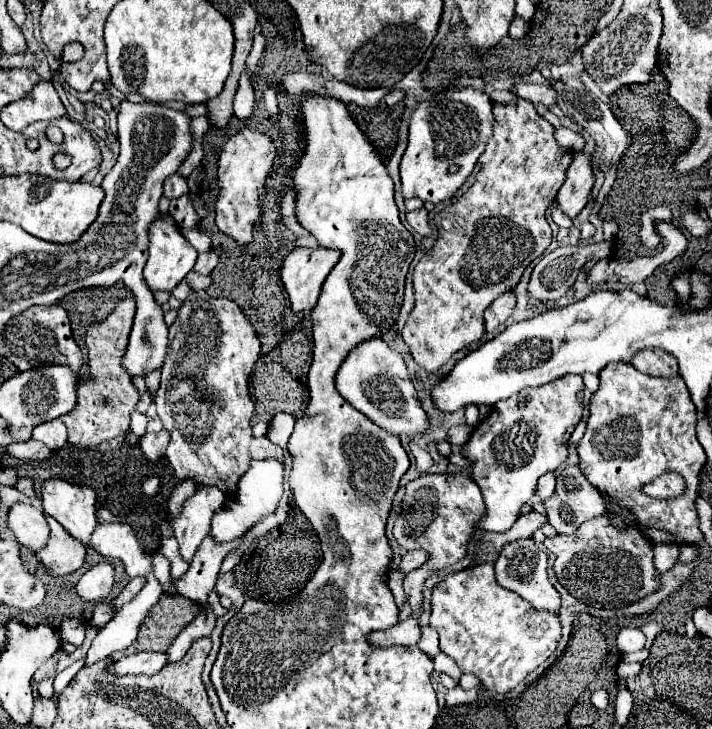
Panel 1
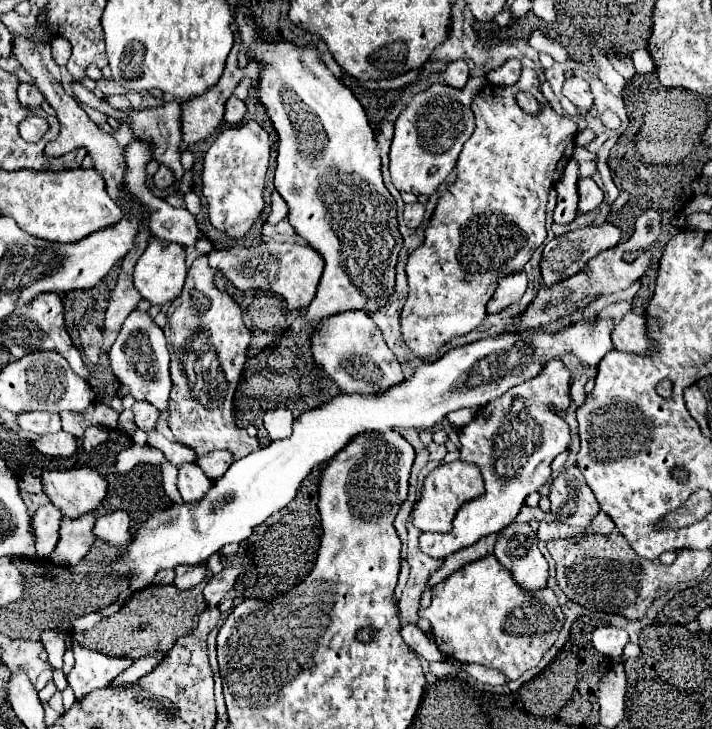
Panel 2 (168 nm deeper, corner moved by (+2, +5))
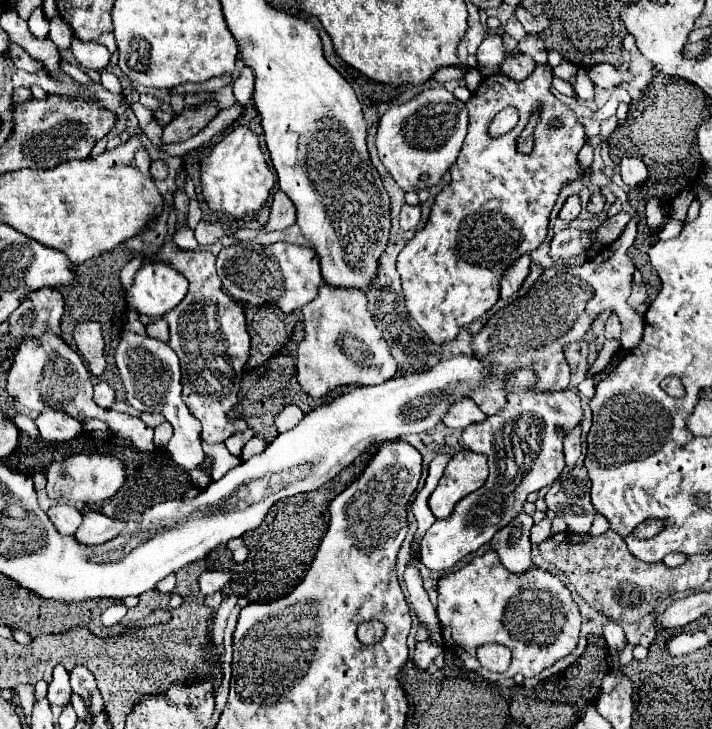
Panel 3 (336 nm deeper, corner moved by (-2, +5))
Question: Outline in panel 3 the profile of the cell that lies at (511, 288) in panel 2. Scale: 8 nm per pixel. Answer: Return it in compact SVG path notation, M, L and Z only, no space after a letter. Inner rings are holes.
M524 254L504 272L504 278L500 284L500 298L506 300L506 298L514 296L520 290L520 286L528 274L530 274L530 256Z

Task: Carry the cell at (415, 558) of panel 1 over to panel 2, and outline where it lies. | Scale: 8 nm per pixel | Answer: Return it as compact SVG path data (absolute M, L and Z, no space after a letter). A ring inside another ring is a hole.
M550 360L536 378L510 388L504 396L496 398L492 404L480 408L476 418L458 432L458 438L460 438L460 450L462 450L460 460L474 462L484 476L484 494L474 500L468 500L466 504L460 506L450 532L446 532L446 534L422 532L420 550L424 554L428 554L430 558L444 560L450 554L476 544L480 538L484 538L488 534L496 534L502 528L506 528L518 516L518 512L524 504L524 498L550 480L552 460L568 448L570 428L564 420L568 406L570 406L570 370L560 360Z

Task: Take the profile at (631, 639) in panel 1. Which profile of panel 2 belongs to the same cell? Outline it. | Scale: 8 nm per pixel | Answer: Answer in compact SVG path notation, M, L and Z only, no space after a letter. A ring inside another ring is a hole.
M600 626L592 634L592 644L600 654L612 660L620 660L622 650L628 644L628 632L614 626Z

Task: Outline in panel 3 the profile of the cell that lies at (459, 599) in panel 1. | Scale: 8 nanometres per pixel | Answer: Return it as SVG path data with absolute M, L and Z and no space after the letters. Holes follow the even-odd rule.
M488 550L456 572L448 572L438 580L438 620L442 642L456 652L466 670L474 670L490 682L512 678L514 674L536 676L556 660L576 648L580 632L580 612L570 590L550 572L532 568L524 574L508 572L498 554ZM484 644L504 644L512 652L510 668L502 674L488 672L476 658L476 650Z

